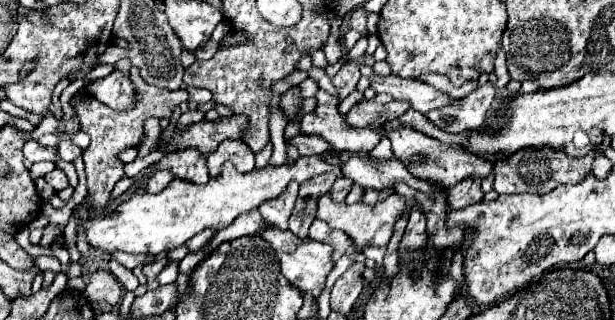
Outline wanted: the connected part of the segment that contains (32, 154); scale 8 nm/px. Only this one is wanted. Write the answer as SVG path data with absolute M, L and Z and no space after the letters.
M27 140L23 146L23 156L31 162L41 162L41 160L51 160L55 162L57 148L45 148L37 140Z

